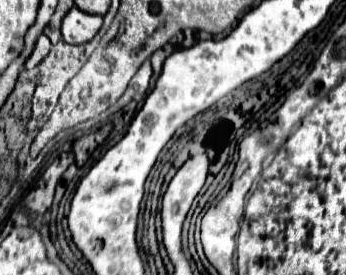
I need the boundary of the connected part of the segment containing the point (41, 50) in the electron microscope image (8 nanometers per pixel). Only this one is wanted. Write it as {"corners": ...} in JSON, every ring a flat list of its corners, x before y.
{"corners":[[41,35,41,37,37,39,37,45,35,45,35,49,33,49,31,57,29,57,29,59,27,59,27,63,25,63,25,69,33,69,39,61,43,61,43,57,49,53,49,49,51,49,49,39,47,39,45,35]]}

